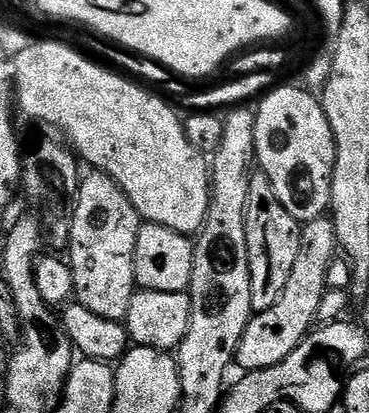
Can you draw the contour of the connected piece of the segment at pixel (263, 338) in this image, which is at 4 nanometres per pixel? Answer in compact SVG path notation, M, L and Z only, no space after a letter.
M330 217L318 218L302 227L297 261L293 264L293 272L289 272L289 284L281 300L277 300L273 308L255 314L245 328L245 336L241 336L239 351L235 353L235 362L240 366L240 371L273 368L273 364L281 364L281 360L285 360L293 348L307 339L316 325L323 298L327 295L329 266L333 264L339 249L335 225Z

